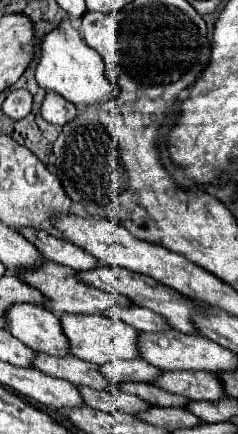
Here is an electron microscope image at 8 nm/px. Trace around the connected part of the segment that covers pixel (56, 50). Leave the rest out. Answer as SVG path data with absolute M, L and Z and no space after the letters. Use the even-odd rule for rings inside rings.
M62 19L56 29L46 33L40 41L40 59L36 65L36 81L46 91L56 91L68 101L72 101L76 107L102 103L104 99L110 99L116 95L114 85L104 75L104 61L100 55L90 49L80 31L72 25L70 19Z

